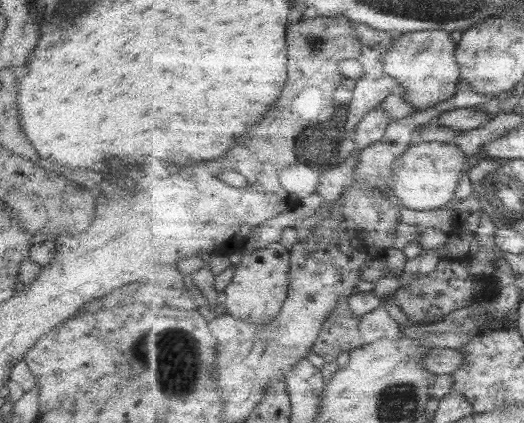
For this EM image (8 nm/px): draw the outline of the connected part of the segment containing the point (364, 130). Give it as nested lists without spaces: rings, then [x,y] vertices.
[[[382,106],[370,111],[357,129],[355,141],[359,145],[358,148],[362,151],[379,143],[387,135],[393,120],[391,113],[385,111]]]

